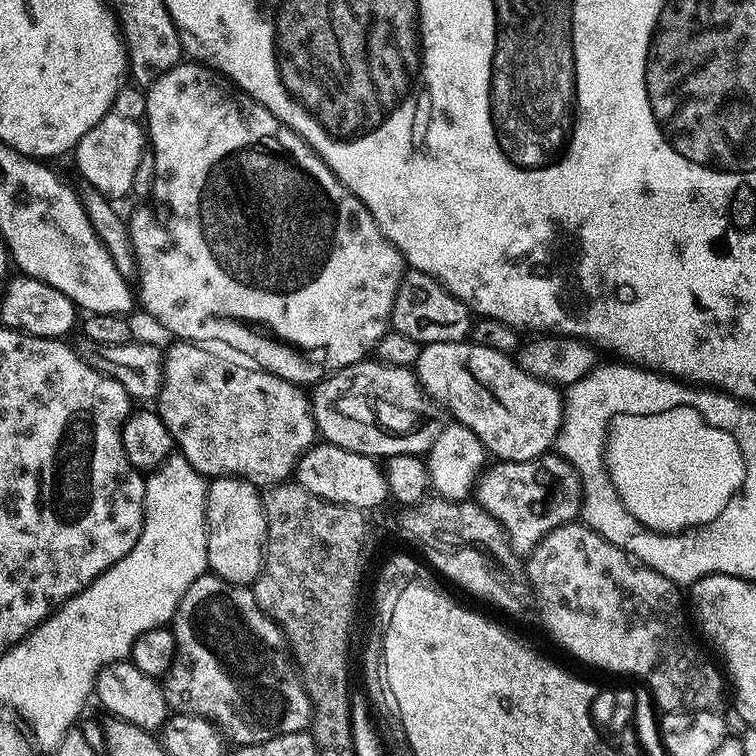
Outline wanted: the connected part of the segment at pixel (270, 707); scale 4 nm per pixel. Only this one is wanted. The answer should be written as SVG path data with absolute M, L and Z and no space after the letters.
M215 574L199 576L182 594L170 627L176 639L176 653L162 677L164 702L169 709L206 718L213 729L221 728L236 746L261 744L275 736L305 731L311 725L312 703L303 683L291 684L284 677L284 663L290 660L284 634L260 609L251 587L229 584Z

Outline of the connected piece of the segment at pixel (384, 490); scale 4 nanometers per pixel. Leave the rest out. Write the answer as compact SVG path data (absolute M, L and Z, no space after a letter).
M327 442L313 443L301 456L294 469L294 480L310 494L335 504L346 504L349 508L376 508L390 496L383 469L373 457L342 450L342 446L334 446Z

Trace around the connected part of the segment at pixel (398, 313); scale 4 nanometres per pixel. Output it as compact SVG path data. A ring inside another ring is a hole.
M415 270L405 271L392 302L390 324L395 331L421 346L434 342L464 342L469 339L471 319L468 307L434 278Z

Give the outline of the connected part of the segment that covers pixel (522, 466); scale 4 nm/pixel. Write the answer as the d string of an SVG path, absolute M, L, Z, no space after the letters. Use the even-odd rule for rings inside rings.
M545 454L534 460L501 460L489 463L480 473L474 500L504 527L509 537L517 536L534 545L550 530L573 519L572 484L574 488L574 469L559 454Z

